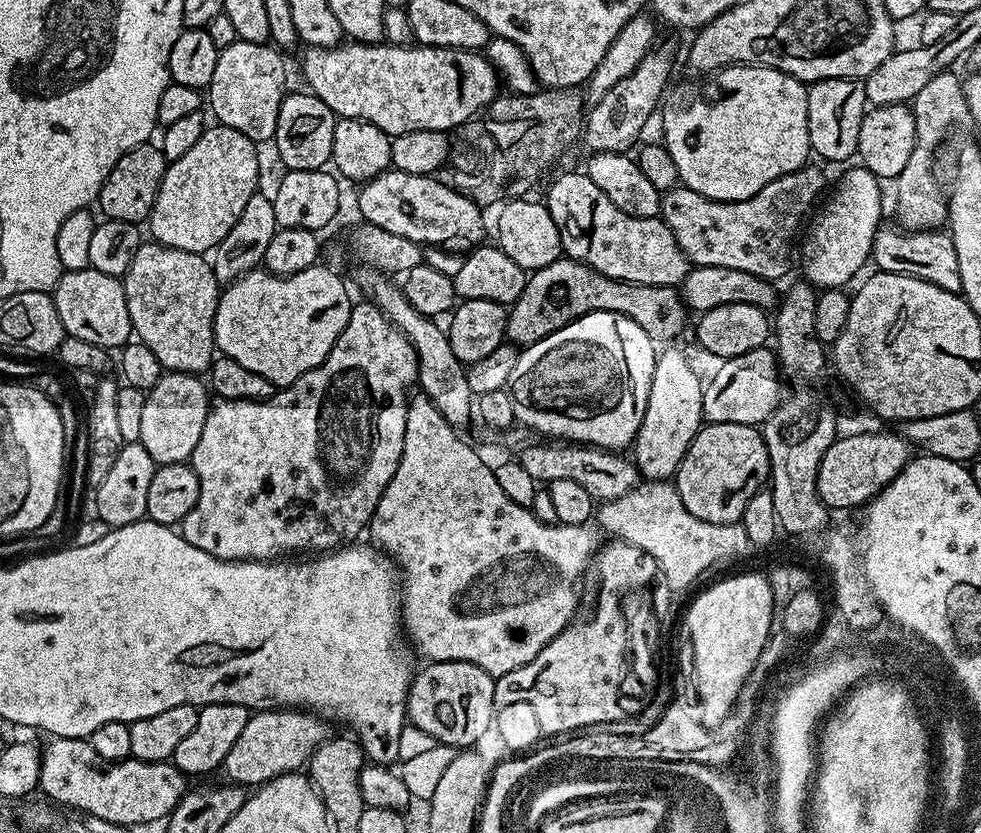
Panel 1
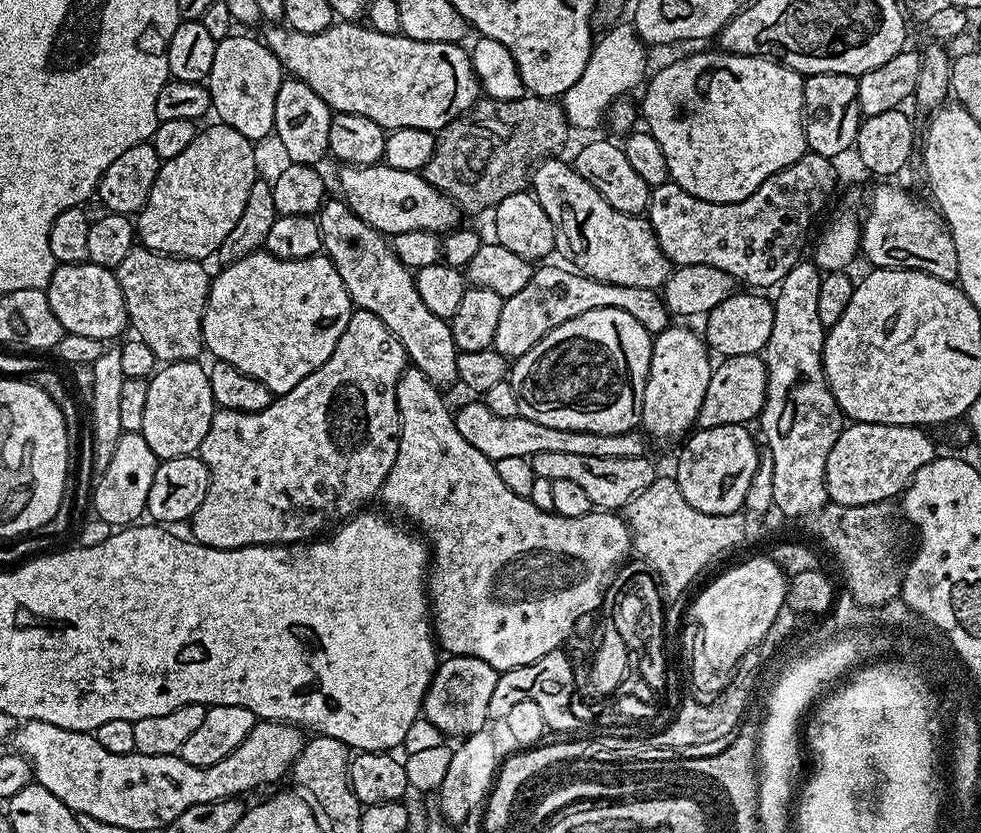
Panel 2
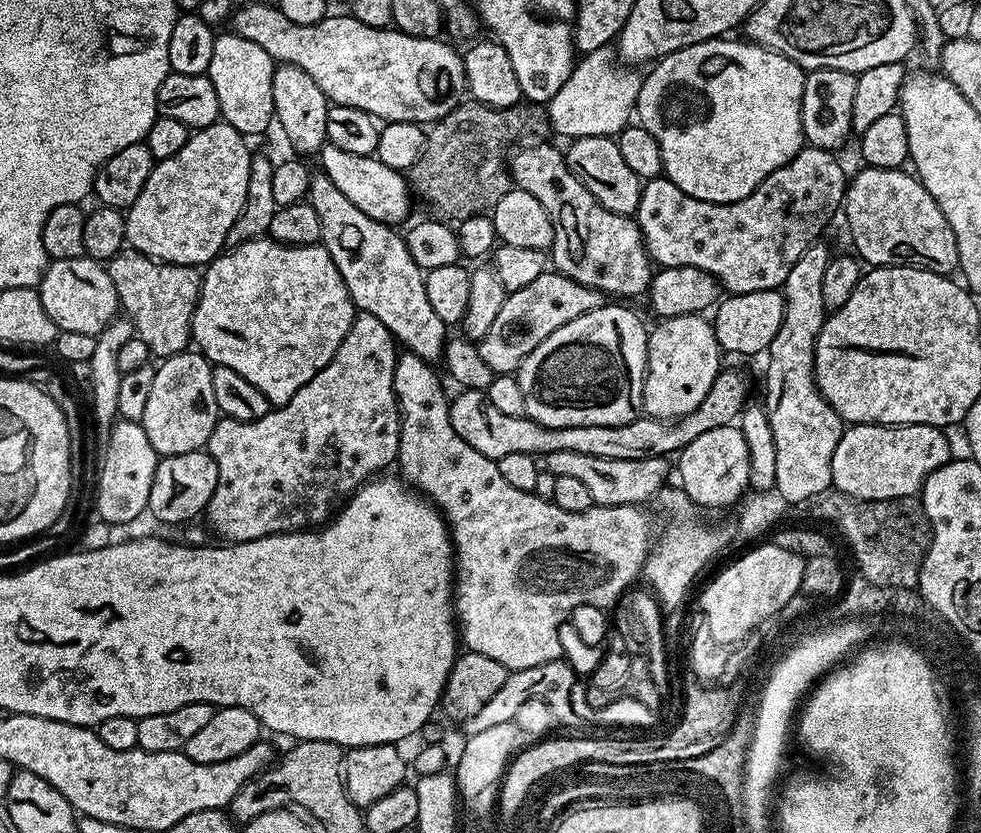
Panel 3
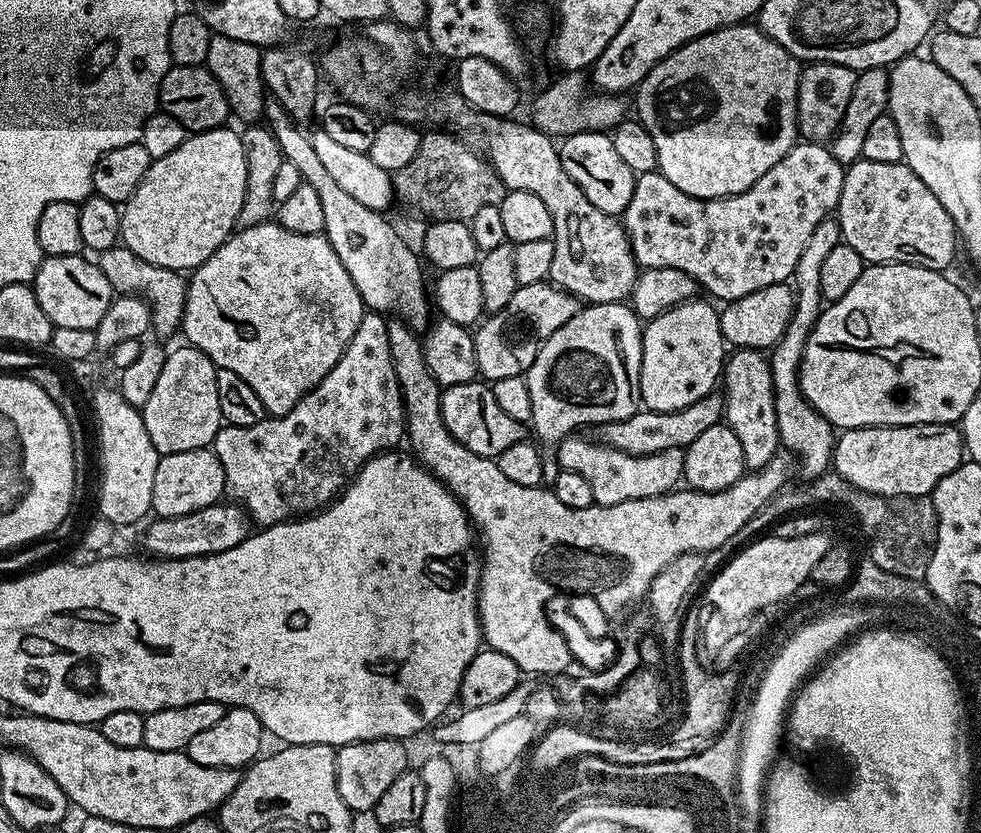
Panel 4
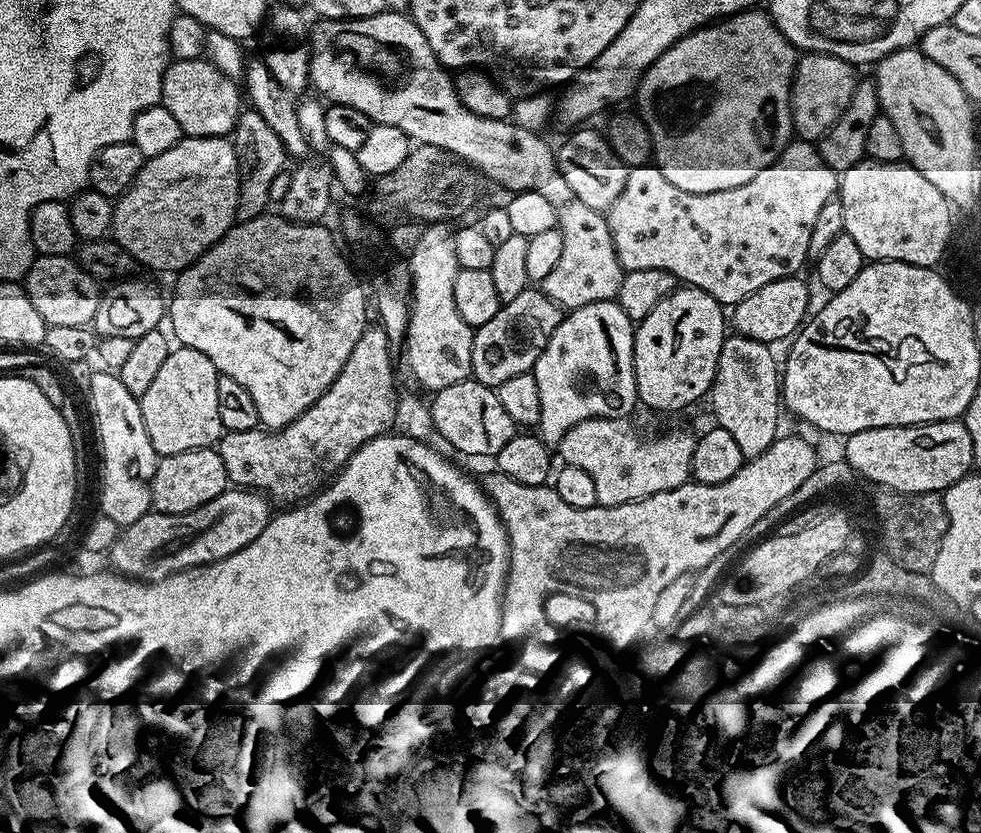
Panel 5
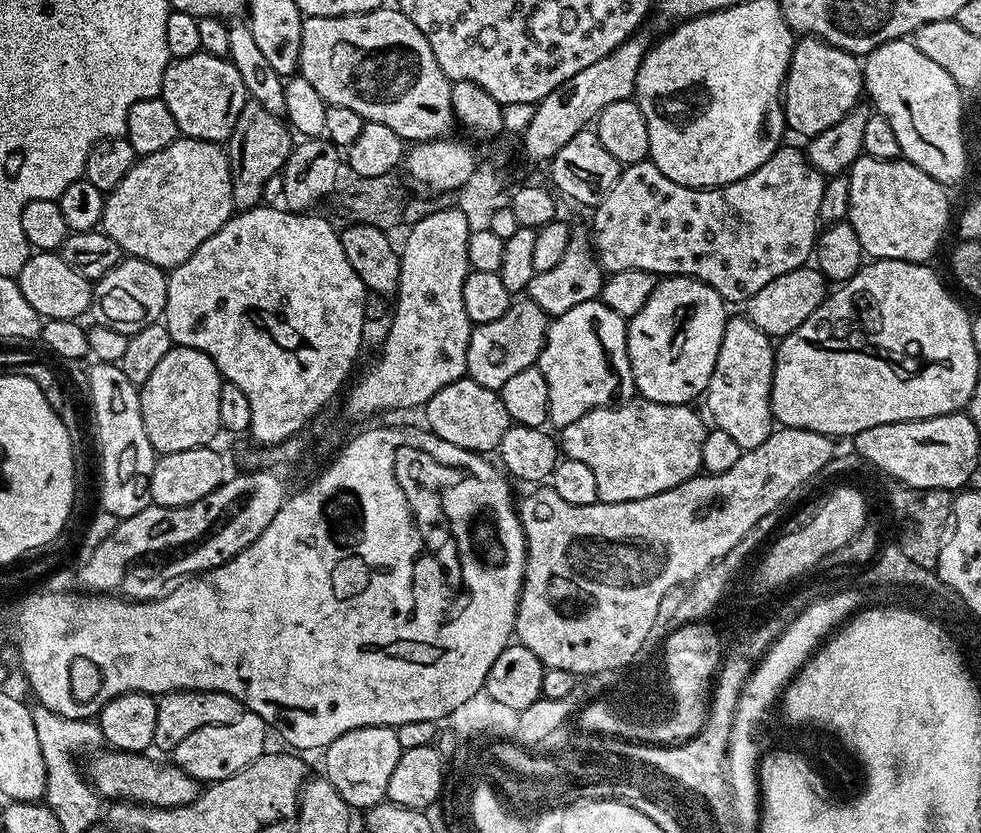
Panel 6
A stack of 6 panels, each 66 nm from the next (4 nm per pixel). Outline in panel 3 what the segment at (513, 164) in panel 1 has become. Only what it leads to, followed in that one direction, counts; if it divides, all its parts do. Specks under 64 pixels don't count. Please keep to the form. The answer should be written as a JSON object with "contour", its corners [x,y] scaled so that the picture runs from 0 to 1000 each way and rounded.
{"contour":[[[471,122],[459,138],[444,145],[435,155],[430,185],[418,204],[419,229],[425,236],[428,234],[438,248],[445,250],[450,255],[445,255],[450,261],[461,267],[470,267],[479,263],[480,259],[501,256],[502,248],[512,242],[512,238],[524,224],[518,193],[520,179],[527,172],[525,168],[529,163],[536,162],[538,157],[549,156],[552,139],[546,134],[549,133],[542,127],[502,130],[499,126],[486,122]]]}

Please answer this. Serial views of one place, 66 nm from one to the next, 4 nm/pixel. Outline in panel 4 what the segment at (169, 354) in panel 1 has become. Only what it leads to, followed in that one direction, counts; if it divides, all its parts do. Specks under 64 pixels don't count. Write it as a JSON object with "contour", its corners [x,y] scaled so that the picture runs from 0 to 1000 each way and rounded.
{"contour":[[[125,295],[110,298],[101,304],[100,316],[104,329],[108,329],[108,334],[113,339],[115,352],[142,355],[151,366],[156,395],[160,394],[165,402],[171,403],[178,394],[180,397],[185,393],[188,383],[190,336],[189,333],[183,333],[187,330],[180,323],[157,319]]]}

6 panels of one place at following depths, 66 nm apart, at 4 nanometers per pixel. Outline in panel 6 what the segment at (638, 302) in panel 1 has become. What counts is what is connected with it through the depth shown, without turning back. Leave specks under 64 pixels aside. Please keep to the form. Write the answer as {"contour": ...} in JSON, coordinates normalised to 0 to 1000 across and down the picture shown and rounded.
{"contour":[[[530,359],[519,367],[512,382],[504,382],[504,387],[482,393],[475,425],[475,451],[487,459],[487,463],[508,468],[523,449],[528,449],[528,444],[543,441],[550,431],[555,407],[559,403],[561,382],[542,360]]]}

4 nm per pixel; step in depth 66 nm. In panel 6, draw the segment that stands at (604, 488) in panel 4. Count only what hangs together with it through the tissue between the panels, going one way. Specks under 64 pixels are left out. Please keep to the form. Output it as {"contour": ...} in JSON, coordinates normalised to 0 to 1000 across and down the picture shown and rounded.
{"contour":[[[645,478],[638,485],[629,485],[623,490],[607,490],[597,497],[586,501],[581,511],[570,515],[569,519],[569,538],[578,551],[585,555],[593,555],[606,569],[608,582],[610,583],[610,601],[613,605],[625,605],[626,603],[646,603],[650,598],[663,598],[667,593],[675,593],[679,588],[683,588],[687,583],[691,583],[695,579],[699,579],[703,573],[710,570],[715,565],[714,556],[716,555],[716,531],[720,526],[723,515],[720,509],[719,501],[708,495],[705,485],[672,485],[671,483],[663,483],[655,478]]]}

